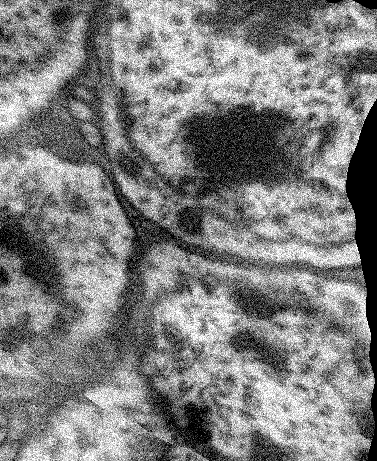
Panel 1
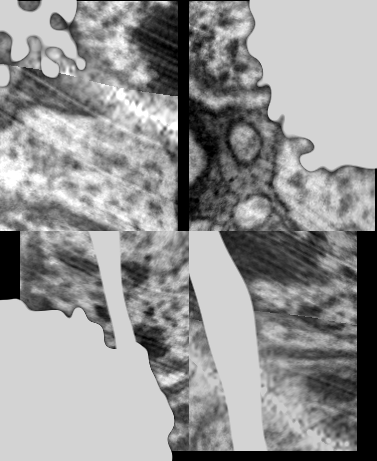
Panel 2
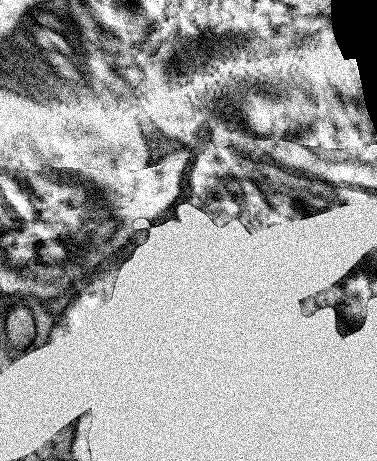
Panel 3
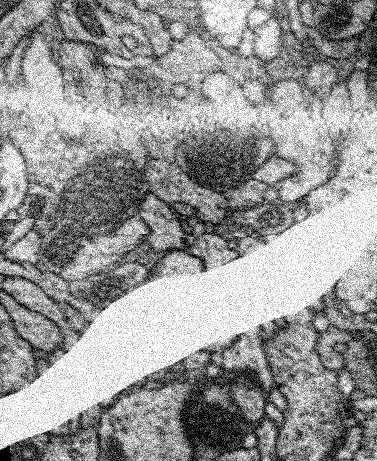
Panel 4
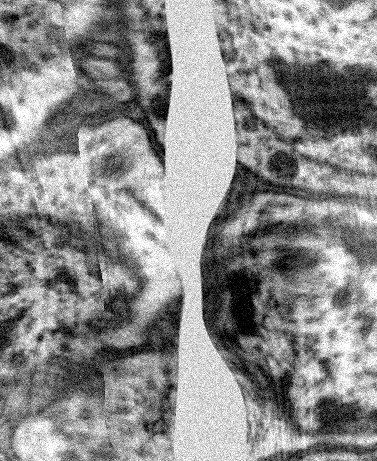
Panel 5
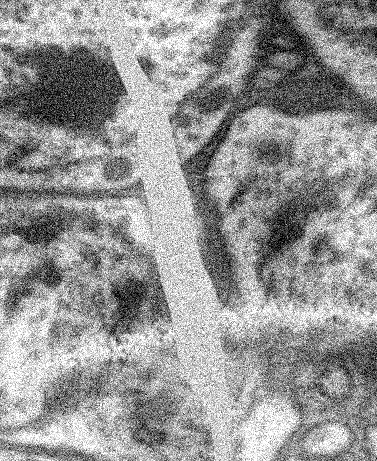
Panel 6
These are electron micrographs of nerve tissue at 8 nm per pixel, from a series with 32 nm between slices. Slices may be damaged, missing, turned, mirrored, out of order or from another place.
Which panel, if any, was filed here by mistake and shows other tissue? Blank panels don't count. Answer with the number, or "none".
4

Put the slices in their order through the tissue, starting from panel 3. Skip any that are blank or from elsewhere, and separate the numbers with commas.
3, 2, 1, 6, 5

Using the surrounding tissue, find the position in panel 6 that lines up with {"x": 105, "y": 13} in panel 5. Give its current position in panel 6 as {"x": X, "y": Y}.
{"x": 288, "y": 4}

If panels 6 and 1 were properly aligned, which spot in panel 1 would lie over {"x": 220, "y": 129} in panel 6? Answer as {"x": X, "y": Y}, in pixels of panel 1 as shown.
{"x": 120, "y": 191}

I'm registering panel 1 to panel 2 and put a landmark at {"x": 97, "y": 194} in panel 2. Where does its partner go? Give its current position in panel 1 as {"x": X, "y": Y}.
{"x": 56, "y": 230}

